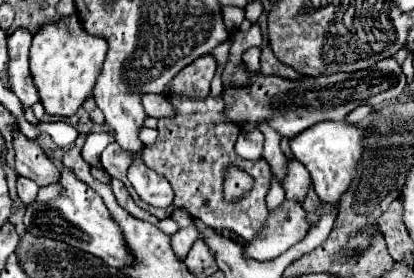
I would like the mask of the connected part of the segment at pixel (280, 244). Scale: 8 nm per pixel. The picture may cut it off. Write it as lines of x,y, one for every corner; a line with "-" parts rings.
283,200
283,204
269,212
263,228
255,234
255,240
245,244
247,258
251,260
273,260
287,248
301,242
307,234
305,210
297,200

